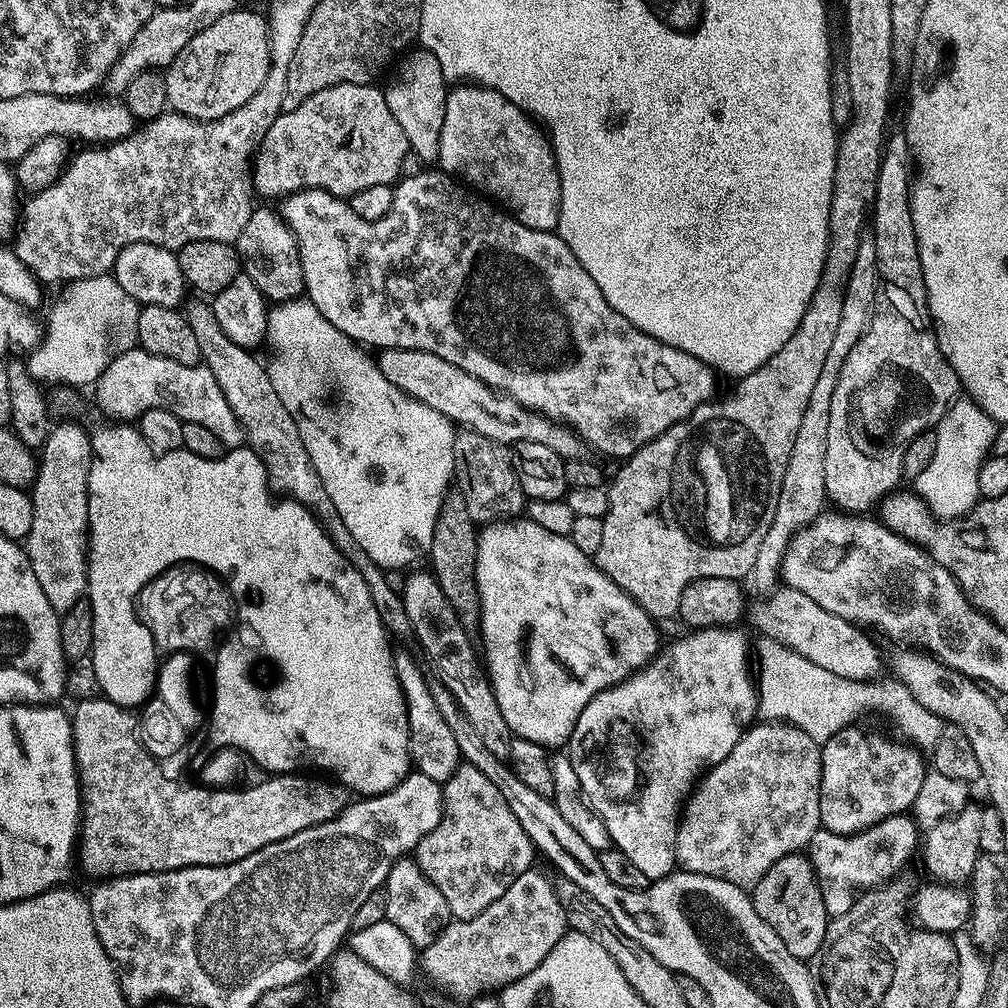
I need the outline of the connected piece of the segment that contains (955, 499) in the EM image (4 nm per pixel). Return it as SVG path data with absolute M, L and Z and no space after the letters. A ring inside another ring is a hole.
M957 398L934 425L934 431L934 458L930 458L930 466L926 466L922 474L915 476L914 490L936 516L941 519L959 518L981 499L978 470L993 451L998 424L973 400Z

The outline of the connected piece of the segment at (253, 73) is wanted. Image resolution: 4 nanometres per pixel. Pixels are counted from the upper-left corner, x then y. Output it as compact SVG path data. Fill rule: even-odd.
M237 10L230 14L222 14L222 18L218 18L218 22L214 22L210 26L206 26L206 30L202 30L198 34L194 34L194 38L190 38L190 42L186 42L186 46L182 50L182 54L178 54L178 58L174 58L174 62L169 64L163 73L166 82L166 94L168 95L168 107L173 112L181 112L184 116L190 116L195 120L217 120L226 114L230 114L234 110L238 110L238 106L242 106L250 98L254 98L254 94L258 94L258 90L262 86L262 82L266 82L266 74L270 70L270 46L268 45L268 21L263 15L260 16L256 12L243 12Z

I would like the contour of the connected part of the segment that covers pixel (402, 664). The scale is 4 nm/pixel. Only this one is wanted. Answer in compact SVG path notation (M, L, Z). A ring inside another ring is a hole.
M400 651L395 653L394 659L398 682L402 686L402 694L406 702L408 754L411 763L415 771L426 774L426 778L434 778L441 782L449 780L462 763L458 742L454 742L454 733L451 732L450 726L446 726L442 713L438 711L438 705L430 694L429 679L424 676L415 660Z

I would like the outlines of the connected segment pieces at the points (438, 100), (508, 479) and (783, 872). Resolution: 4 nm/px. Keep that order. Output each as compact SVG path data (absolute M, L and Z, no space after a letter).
M425 48L417 49L414 52L409 51L399 59L400 68L393 74L388 86L385 86L384 97L390 112L407 136L409 149L416 152L420 160L431 162L439 157L448 84L442 74L438 58Z
M464 426L454 438L454 462L454 480L462 498L466 498L466 510L470 510L472 520L495 522L519 517L525 511L526 497L516 473L514 452L509 445L500 444Z
M807 855L787 856L774 862L774 866L770 866L770 870L766 870L755 888L751 889L750 895L756 913L768 923L774 934L778 934L778 938L782 938L786 950L790 950L794 958L808 962L818 954L822 938L826 938L830 917L822 902L816 872Z

